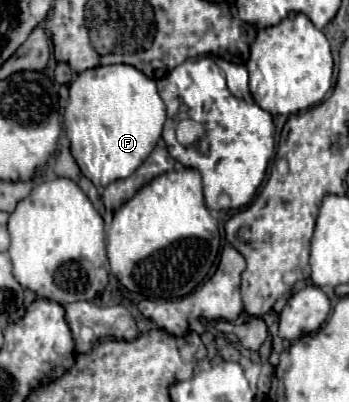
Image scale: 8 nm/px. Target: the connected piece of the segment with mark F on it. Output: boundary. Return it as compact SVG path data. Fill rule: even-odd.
M103 65L83 71L71 82L63 125L81 173L95 187L105 187L133 175L153 151L165 125L165 103L157 93L155 81L135 67Z

